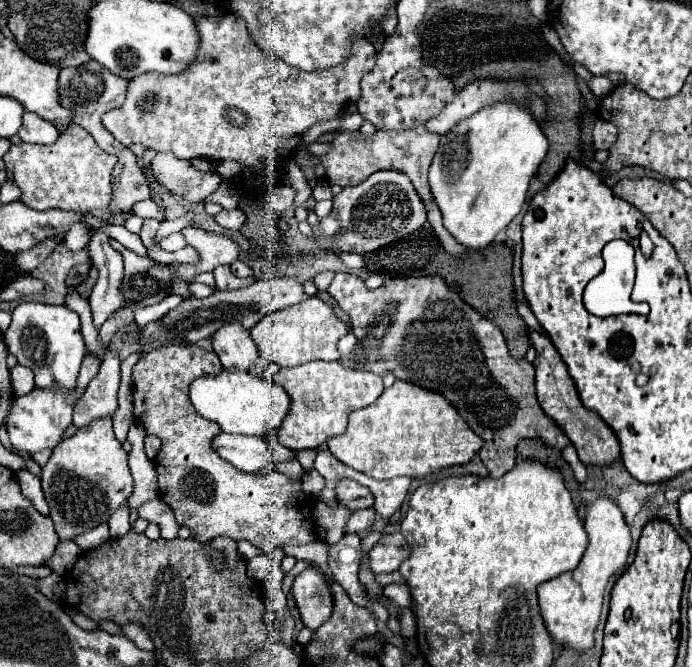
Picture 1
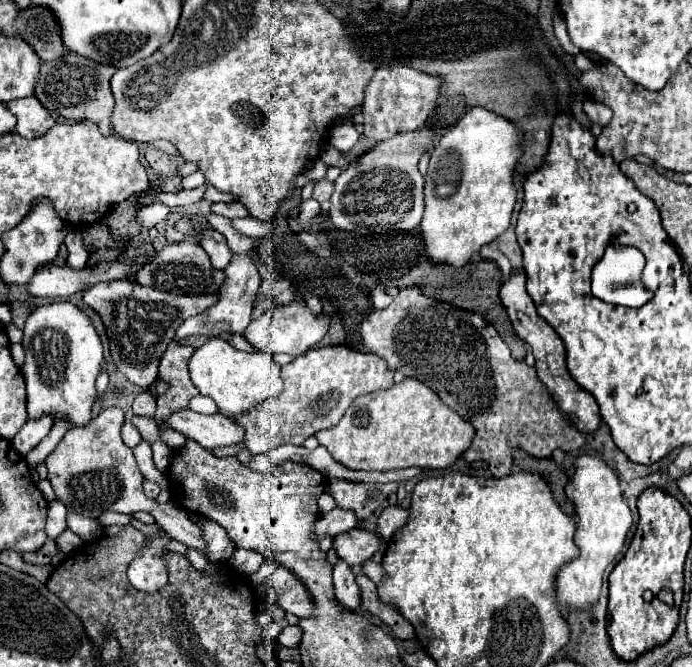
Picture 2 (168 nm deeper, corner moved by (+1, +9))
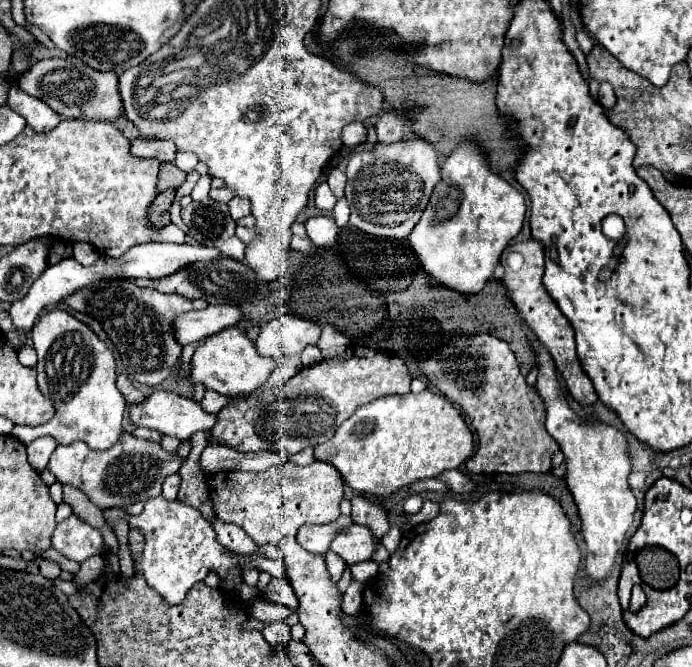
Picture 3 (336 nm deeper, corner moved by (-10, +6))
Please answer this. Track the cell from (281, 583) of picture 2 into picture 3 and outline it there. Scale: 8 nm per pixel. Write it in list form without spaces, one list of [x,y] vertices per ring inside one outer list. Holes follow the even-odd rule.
[[[272,579],[264,591],[264,597],[270,601],[276,601],[280,605],[284,605],[286,609],[298,609],[298,599],[296,593],[290,585],[290,581],[284,579]]]

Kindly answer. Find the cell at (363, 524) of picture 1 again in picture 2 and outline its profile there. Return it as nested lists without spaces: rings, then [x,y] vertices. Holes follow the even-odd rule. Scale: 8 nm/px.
[[[335,508],[327,514],[321,514],[313,526],[313,540],[323,540],[327,536],[335,536],[335,534],[343,534],[343,532],[349,532],[351,528],[355,528],[357,520],[355,520],[355,514],[353,512],[347,512],[347,510],[341,510],[341,508]]]

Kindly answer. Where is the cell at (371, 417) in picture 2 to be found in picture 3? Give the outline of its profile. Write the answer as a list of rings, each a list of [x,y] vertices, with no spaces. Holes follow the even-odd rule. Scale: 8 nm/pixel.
[[[432,389],[418,395],[388,395],[362,405],[336,429],[332,439],[314,449],[314,457],[334,465],[352,489],[384,497],[414,481],[458,469],[472,453],[474,437],[464,417]]]

